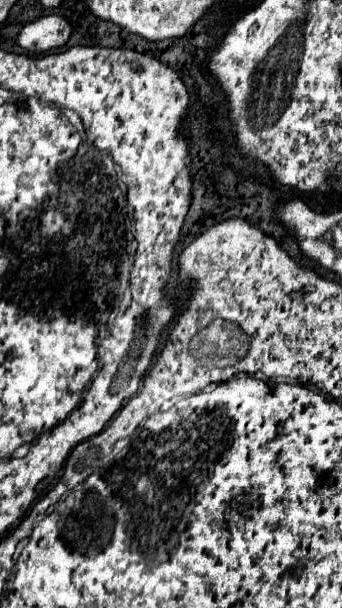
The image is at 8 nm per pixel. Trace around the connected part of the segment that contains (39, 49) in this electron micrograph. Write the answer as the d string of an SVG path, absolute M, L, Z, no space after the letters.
M43 16L23 26L17 44L29 54L45 54L69 42L71 24L61 16Z

